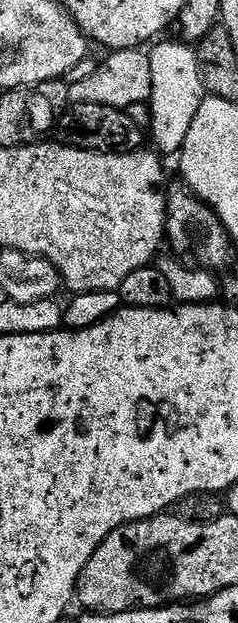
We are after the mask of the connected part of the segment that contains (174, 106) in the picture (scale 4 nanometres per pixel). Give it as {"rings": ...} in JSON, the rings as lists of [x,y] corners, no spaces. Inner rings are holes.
{"rings":[[[181,40],[163,41],[158,41],[149,52],[152,74],[152,94],[149,103],[153,114],[149,132],[150,135],[153,134],[157,146],[155,148],[161,152],[178,151],[183,146],[193,118],[207,96],[196,49]]]}

